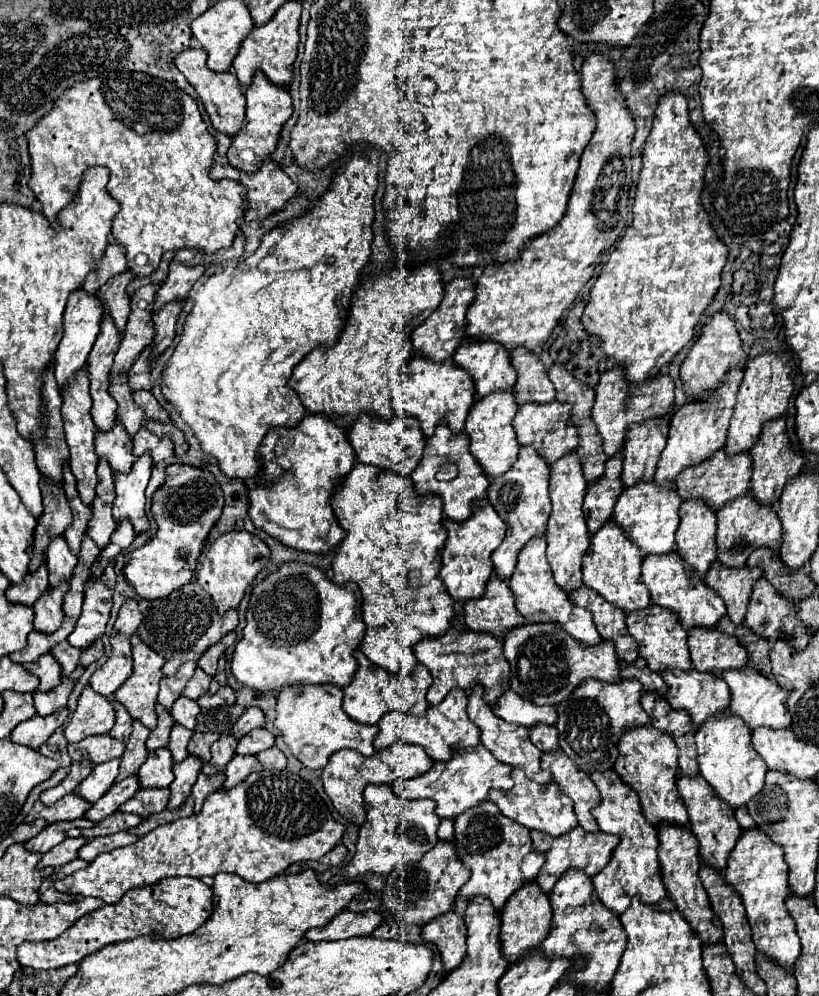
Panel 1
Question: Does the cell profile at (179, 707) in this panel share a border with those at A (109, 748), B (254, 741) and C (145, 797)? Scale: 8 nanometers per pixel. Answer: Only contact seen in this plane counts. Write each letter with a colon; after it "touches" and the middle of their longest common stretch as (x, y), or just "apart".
A: apart
B: apart
C: apart

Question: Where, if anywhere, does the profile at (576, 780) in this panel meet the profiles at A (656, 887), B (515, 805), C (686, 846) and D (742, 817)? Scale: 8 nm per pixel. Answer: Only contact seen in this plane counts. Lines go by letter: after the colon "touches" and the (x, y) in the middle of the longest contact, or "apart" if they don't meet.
A: touches (598, 803)
B: touches (570, 799)
C: apart
D: apart

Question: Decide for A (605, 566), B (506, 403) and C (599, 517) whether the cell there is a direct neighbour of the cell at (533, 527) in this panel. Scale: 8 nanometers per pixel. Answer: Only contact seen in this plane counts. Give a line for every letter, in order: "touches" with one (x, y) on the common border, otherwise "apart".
A: apart
B: touches (510, 468)
C: apart

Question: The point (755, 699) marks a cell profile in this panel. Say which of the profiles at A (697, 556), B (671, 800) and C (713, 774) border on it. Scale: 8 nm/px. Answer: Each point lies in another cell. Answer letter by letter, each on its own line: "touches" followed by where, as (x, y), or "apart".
A: apart
B: apart
C: touches (740, 719)

